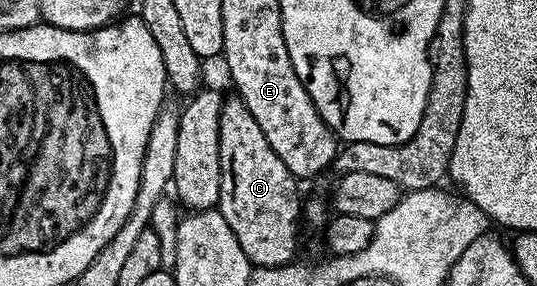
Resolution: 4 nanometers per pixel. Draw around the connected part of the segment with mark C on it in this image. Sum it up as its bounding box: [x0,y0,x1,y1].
[216,97,303,268]

